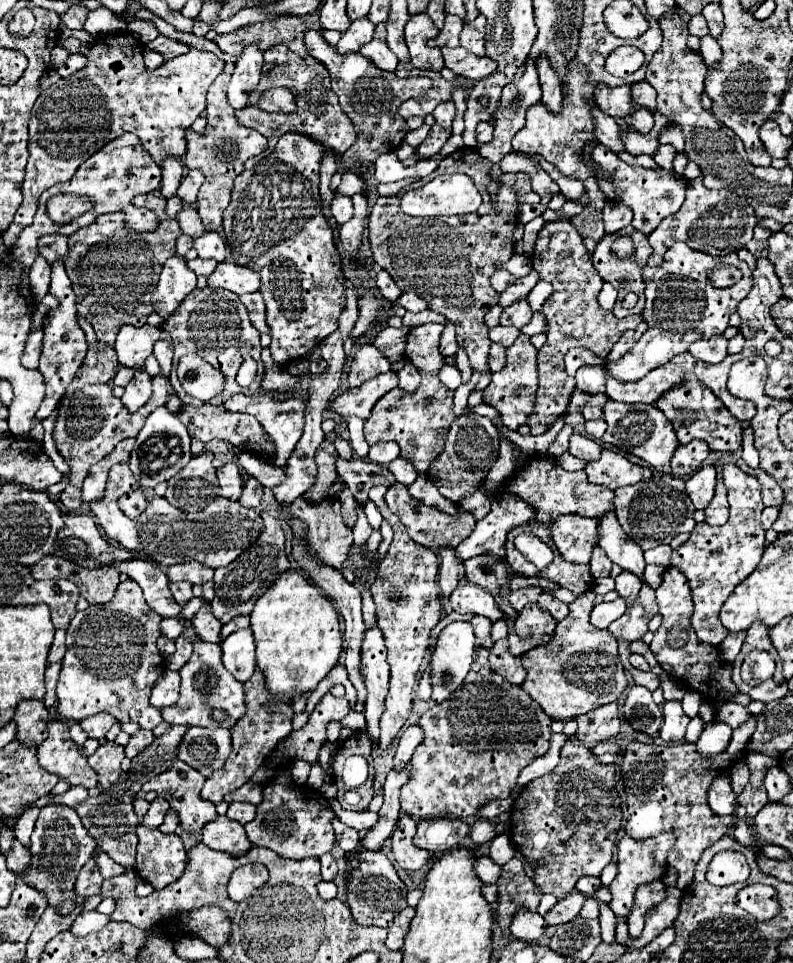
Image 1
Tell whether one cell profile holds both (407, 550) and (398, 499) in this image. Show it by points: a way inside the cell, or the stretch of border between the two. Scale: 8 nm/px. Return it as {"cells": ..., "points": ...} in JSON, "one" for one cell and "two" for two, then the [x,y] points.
{"cells":"two","points":[[388,488],[385,501],[389,509],[397,515],[398,520],[405,526],[409,537],[415,543],[433,550]]}

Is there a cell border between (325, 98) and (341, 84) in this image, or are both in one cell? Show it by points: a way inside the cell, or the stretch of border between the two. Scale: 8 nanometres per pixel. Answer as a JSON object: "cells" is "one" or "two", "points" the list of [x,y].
{"cells":"two","points":[[309,56],[320,61],[329,71],[331,89],[337,94],[341,109],[353,120],[353,125],[358,133],[357,142],[342,157]]}

